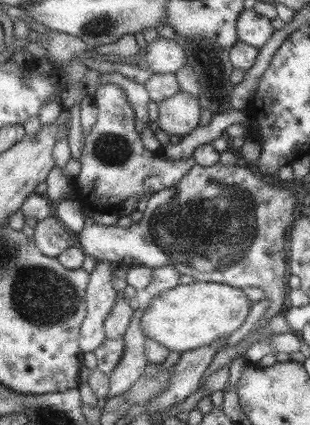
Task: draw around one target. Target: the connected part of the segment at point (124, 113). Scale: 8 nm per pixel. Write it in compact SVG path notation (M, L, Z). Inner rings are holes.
M103 81L93 89L90 97L97 108L97 120L84 137L83 152L78 159L80 171L72 181L81 211L99 214L103 210L99 207L101 201L107 203L108 207L122 203L127 197L135 197L135 200L148 197L175 185L194 164L192 156L177 160L164 159L151 144L141 139L135 131L133 109L117 85Z

